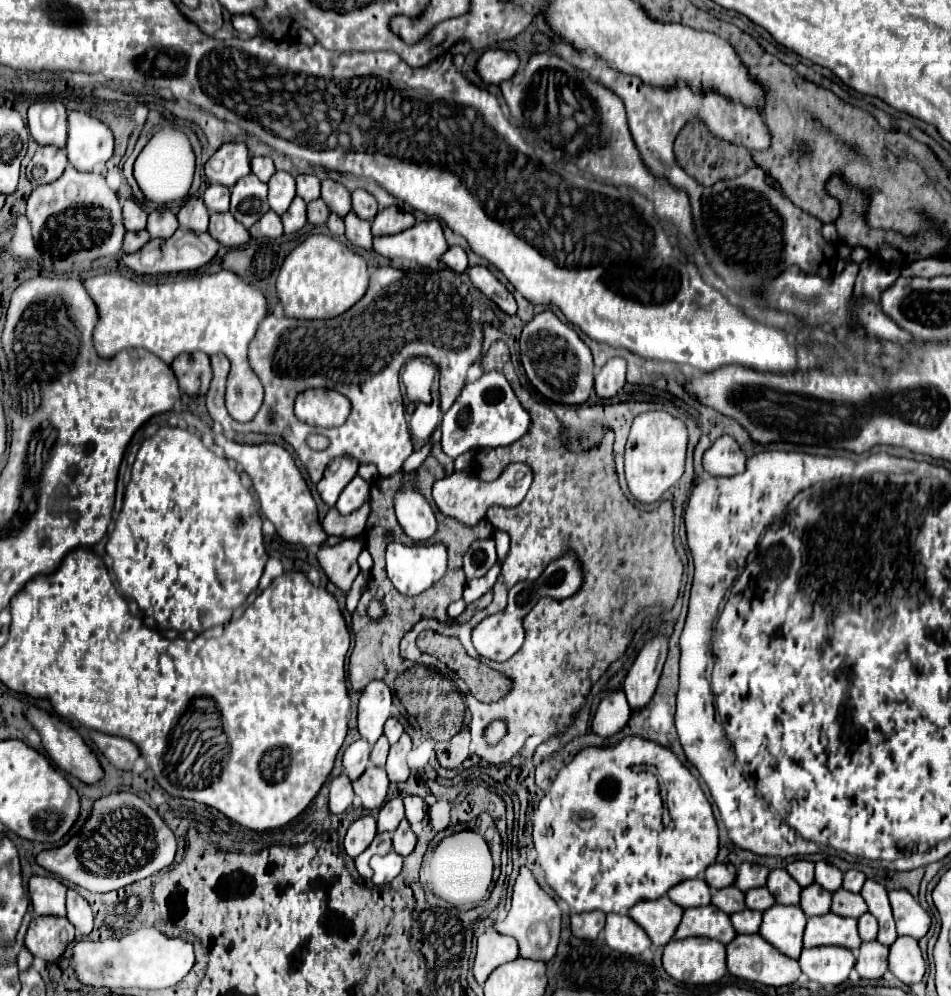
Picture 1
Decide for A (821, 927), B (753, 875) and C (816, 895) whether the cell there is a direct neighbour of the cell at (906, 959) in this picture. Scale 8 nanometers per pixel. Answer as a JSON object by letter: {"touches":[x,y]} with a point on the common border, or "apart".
{"A":"apart","B":"apart","C":"apart"}

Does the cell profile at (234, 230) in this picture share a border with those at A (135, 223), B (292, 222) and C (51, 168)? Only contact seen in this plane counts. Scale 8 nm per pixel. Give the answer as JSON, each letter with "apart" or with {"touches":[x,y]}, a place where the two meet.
{"A":"apart","B":"apart","C":"apart"}

